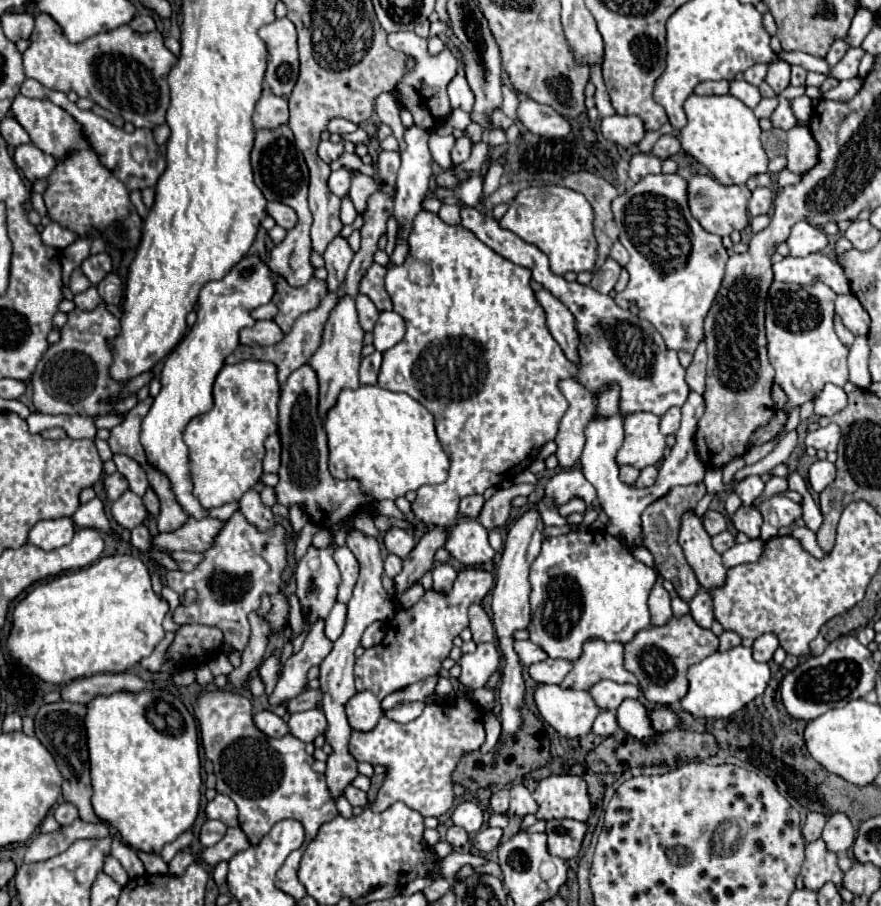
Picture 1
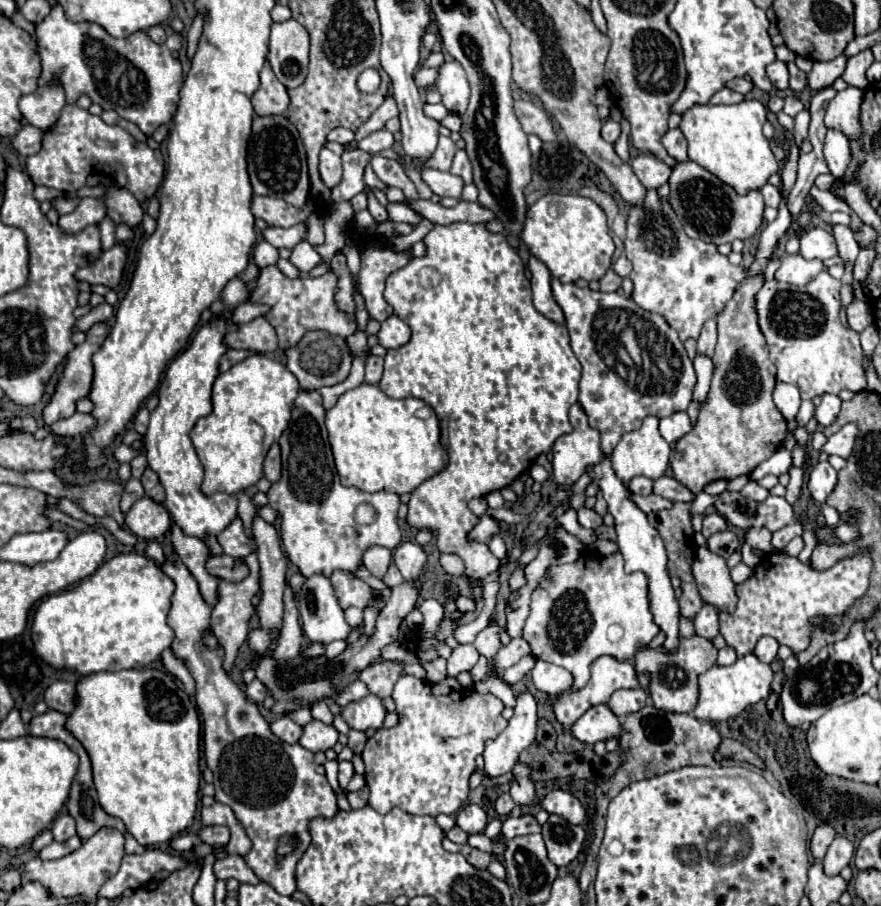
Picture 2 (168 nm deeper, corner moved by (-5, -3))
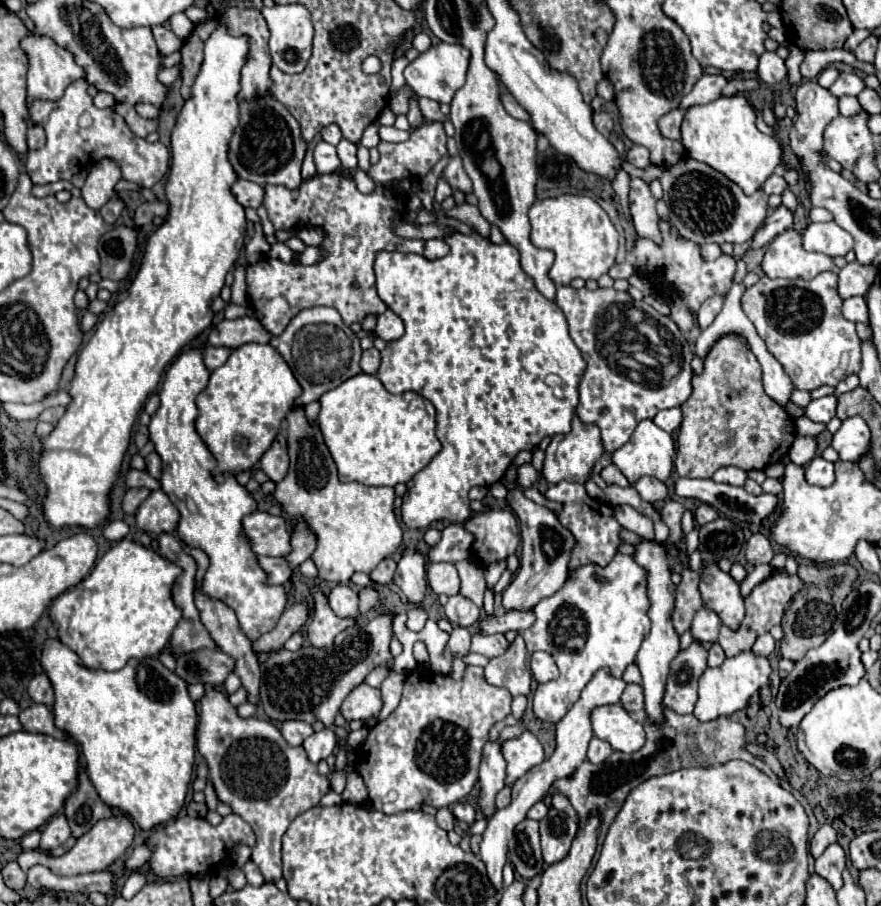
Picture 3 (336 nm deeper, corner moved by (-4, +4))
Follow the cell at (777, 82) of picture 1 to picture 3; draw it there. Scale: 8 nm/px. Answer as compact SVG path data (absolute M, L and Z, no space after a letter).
M764 51L764 53L762 53L756 73L758 73L760 81L764 81L764 83L768 83L768 85L776 85L776 83L780 83L782 79L786 79L784 61L782 61L776 53L772 53L772 51Z

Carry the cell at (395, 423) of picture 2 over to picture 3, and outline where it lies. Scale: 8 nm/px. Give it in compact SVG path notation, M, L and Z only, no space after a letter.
M368 373L354 375L320 397L318 427L342 483L358 481L370 487L406 483L442 449L434 435L434 405L414 391L392 395L376 375Z

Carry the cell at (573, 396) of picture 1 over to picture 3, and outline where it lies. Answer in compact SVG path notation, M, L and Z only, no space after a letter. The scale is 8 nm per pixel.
M578 417L572 419L572 431L566 435L554 435L548 449L546 449L546 459L544 459L544 469L542 475L550 485L556 485L560 481L570 481L570 483L586 483L592 475L592 469L600 455L604 453L602 439L600 439L600 429L596 425L584 425Z

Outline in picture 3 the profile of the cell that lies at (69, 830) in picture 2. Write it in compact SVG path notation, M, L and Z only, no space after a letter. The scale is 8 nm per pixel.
M60 813L48 821L48 825L42 829L42 841L40 841L40 851L50 851L54 847L60 847L66 839L70 837L70 827L66 817Z

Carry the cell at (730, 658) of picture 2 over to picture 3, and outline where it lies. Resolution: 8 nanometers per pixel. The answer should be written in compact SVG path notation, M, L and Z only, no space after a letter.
M714 643L714 645L710 647L710 651L708 651L708 667L718 667L718 665L722 665L724 659L726 659L726 657L724 657L722 647L720 647L718 643Z

